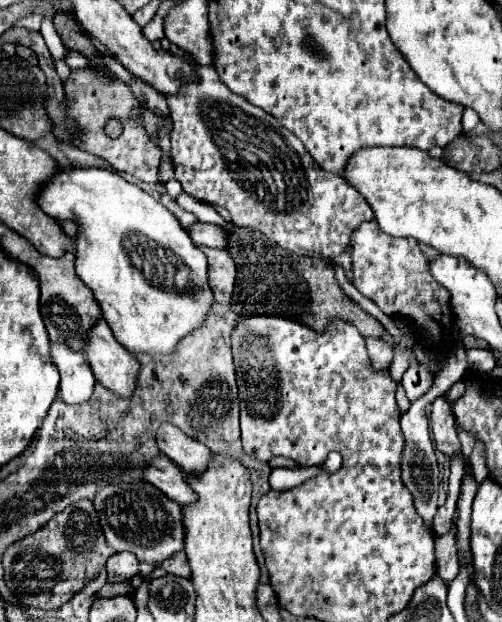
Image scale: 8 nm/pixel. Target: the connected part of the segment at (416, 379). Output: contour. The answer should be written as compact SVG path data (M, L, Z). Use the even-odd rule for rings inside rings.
M413 364L405 374L401 383L406 391L409 402L415 402L415 398L423 396L431 384L433 384L433 374L423 366L423 364Z

